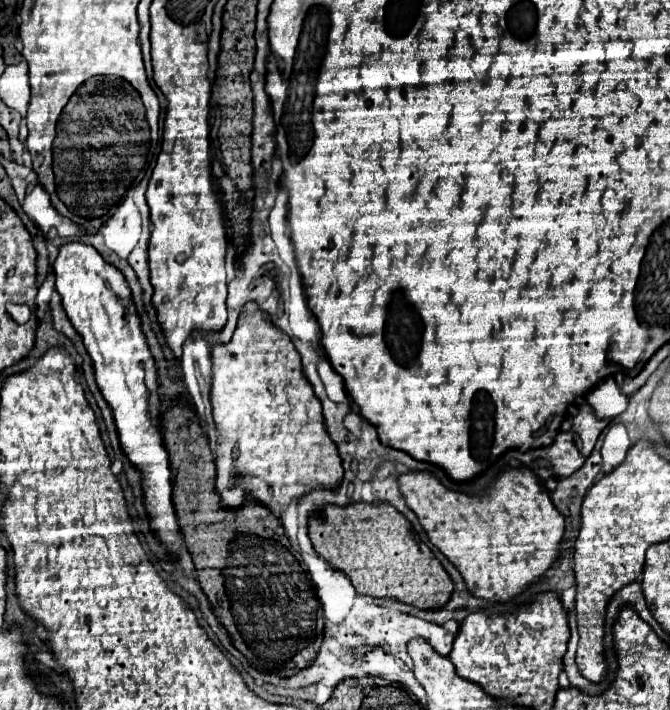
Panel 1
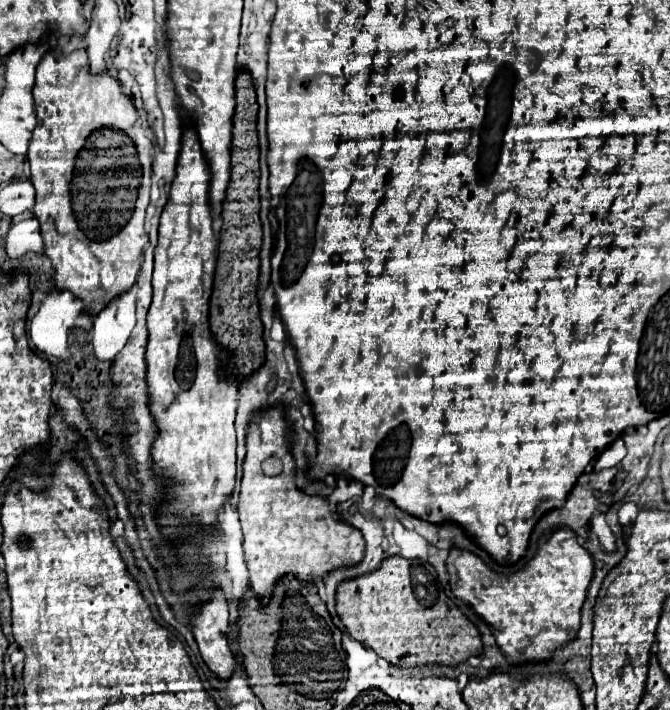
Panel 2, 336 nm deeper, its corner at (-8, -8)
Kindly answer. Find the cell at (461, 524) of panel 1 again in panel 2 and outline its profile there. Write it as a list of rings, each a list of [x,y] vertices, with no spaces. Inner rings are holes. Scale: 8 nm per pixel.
[[[556,528],[546,544],[538,546],[536,556],[520,572],[510,576],[494,572],[480,556],[458,546],[450,548],[446,568],[454,596],[468,602],[492,626],[492,634],[508,662],[520,664],[528,660],[548,660],[558,646],[576,636],[594,562],[570,528]]]

